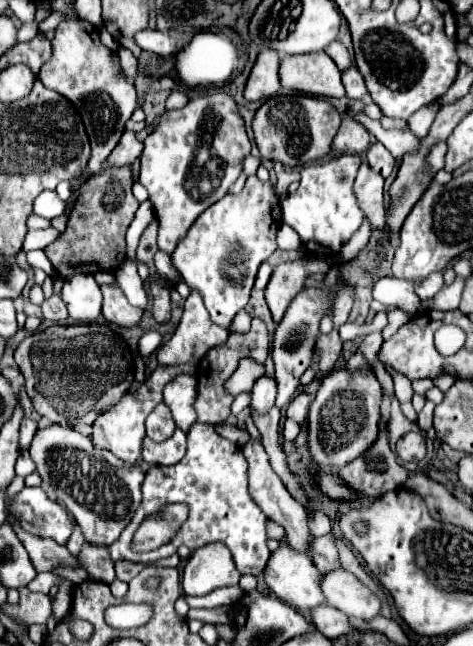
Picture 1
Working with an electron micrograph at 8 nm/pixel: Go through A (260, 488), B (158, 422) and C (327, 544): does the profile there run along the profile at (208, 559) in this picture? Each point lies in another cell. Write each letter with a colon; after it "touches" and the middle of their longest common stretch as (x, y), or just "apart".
A: apart
B: apart
C: apart

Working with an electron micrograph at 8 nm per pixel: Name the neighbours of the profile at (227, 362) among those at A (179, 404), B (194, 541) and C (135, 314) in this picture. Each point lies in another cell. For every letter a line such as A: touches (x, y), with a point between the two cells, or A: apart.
A: touches (194, 400)
B: touches (205, 422)
C: apart

